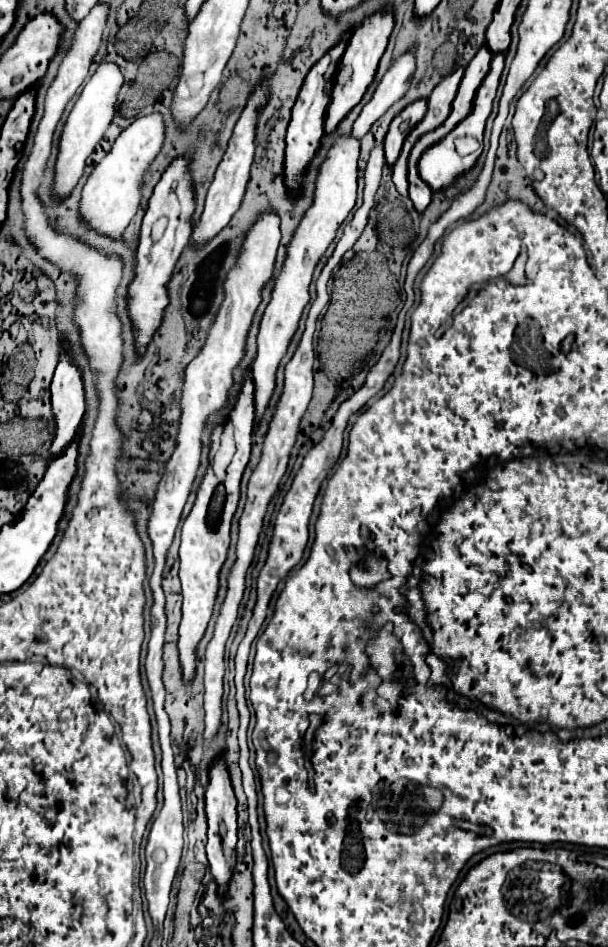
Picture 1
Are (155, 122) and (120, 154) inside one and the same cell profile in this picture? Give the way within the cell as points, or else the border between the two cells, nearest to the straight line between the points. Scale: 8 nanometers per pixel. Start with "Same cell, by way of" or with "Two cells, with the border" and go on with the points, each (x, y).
Same cell, by way of (135, 135)

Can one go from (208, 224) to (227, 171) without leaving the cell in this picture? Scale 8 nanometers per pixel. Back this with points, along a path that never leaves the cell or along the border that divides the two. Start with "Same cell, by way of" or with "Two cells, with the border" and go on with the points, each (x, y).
Same cell, by way of (223, 198)

